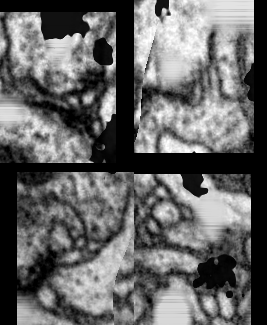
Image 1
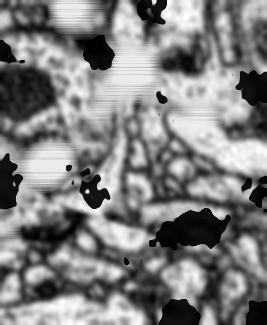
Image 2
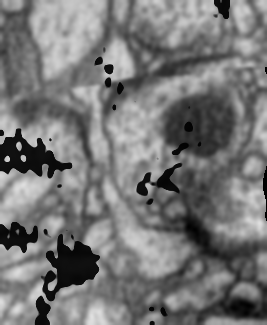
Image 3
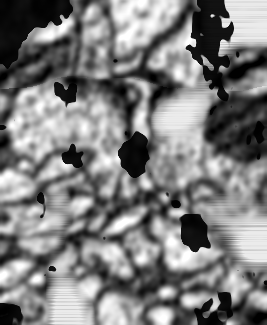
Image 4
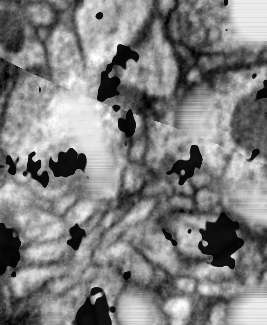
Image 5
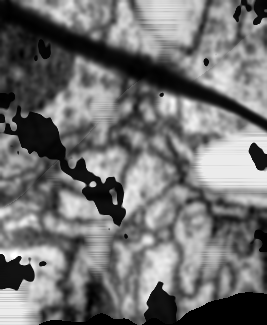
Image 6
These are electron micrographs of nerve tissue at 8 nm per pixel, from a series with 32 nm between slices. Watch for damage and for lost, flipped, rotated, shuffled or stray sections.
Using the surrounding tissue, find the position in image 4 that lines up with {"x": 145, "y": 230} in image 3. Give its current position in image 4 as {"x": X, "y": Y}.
{"x": 172, "y": 223}

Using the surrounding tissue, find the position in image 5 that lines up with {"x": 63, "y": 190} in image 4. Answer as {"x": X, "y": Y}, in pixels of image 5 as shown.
{"x": 67, "y": 194}

